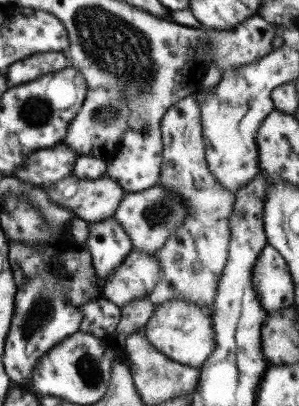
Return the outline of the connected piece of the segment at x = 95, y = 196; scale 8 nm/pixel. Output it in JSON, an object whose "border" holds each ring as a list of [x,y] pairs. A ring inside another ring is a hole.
{"border":[[[70,174],[46,188],[52,204],[70,210],[73,217],[87,224],[112,218],[123,194],[122,187],[106,174],[92,180]]]}

